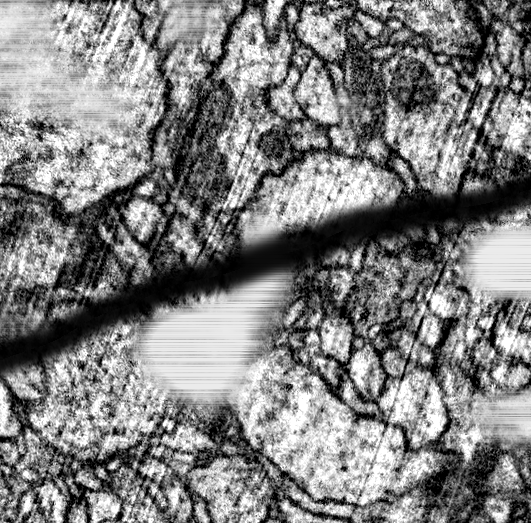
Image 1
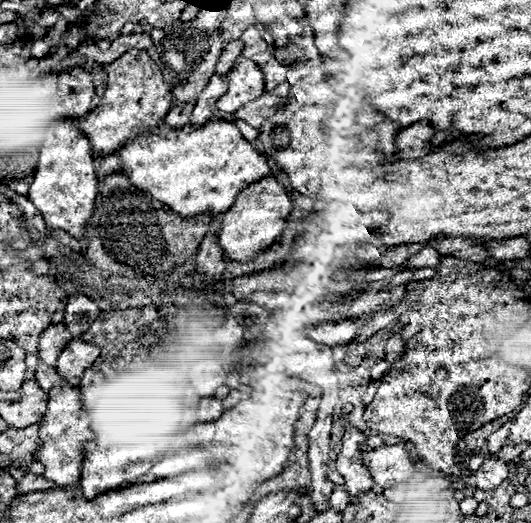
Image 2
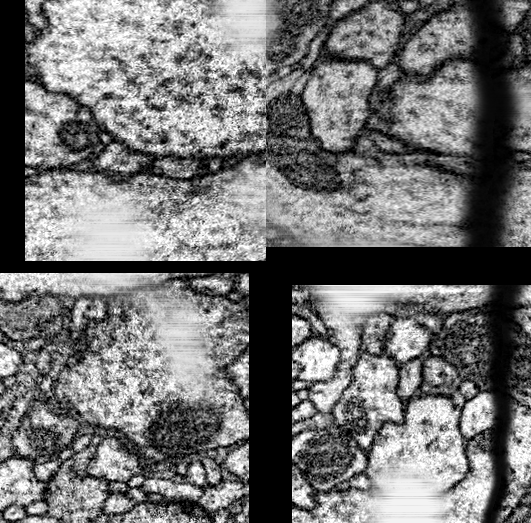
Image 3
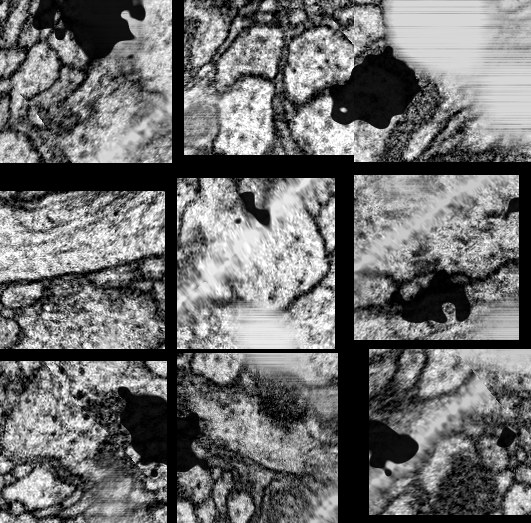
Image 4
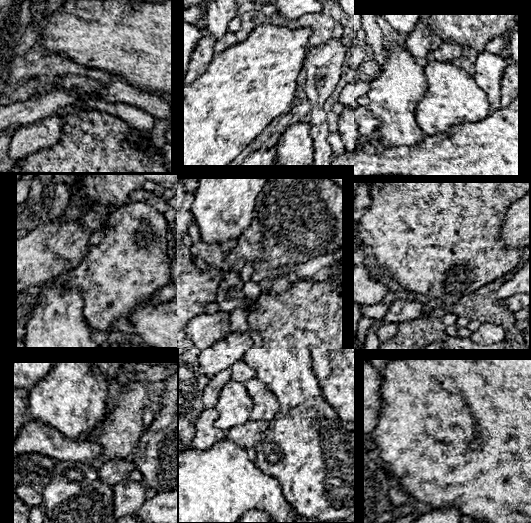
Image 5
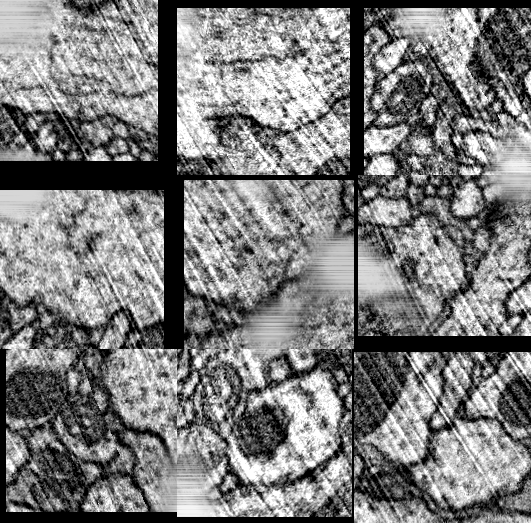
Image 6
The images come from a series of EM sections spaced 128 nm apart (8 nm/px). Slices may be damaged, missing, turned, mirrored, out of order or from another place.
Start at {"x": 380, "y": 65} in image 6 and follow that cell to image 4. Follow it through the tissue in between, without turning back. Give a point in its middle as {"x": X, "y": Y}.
{"x": 522, "y": 500}

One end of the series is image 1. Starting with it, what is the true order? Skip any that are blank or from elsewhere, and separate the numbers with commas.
1, 5, 2, 4, 3, 6

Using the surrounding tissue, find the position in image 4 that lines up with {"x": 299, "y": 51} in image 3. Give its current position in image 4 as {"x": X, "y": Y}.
{"x": 209, "y": 62}

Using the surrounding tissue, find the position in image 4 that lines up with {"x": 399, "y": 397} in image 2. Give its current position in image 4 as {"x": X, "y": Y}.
{"x": 33, "y": 418}

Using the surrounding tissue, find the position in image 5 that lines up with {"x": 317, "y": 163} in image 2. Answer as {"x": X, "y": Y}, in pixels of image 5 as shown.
{"x": 308, "y": 485}

